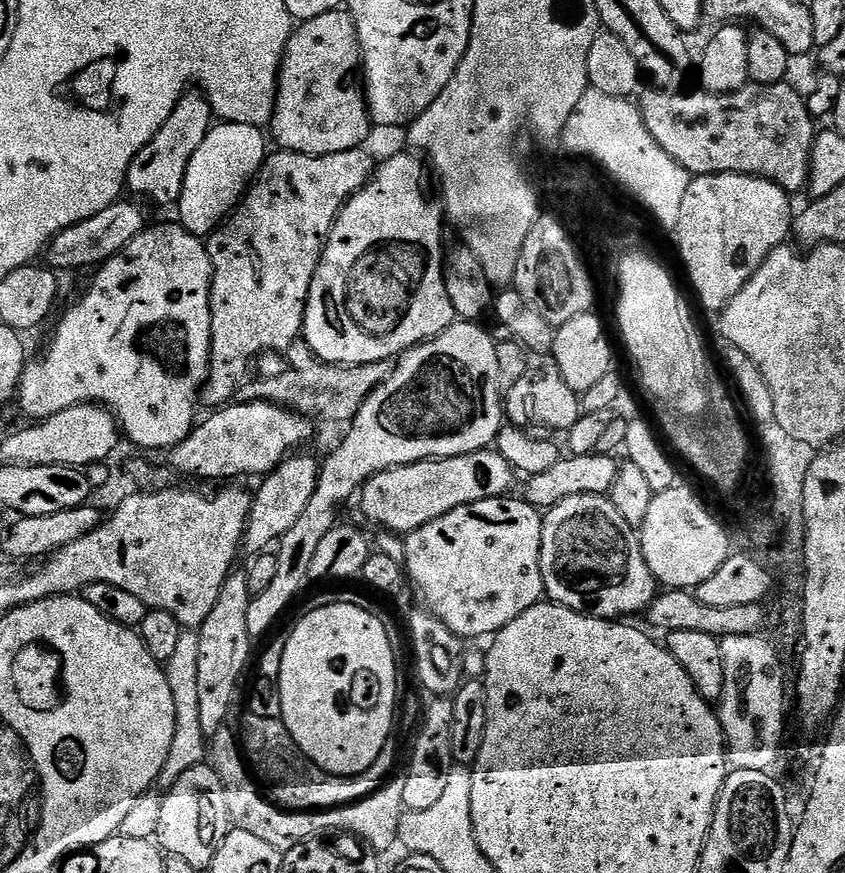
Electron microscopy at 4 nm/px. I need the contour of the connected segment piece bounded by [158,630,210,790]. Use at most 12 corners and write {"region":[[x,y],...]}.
{"region":[[185,630],[166,665],[176,725],[158,784],[205,763],[198,714],[198,635]]}

